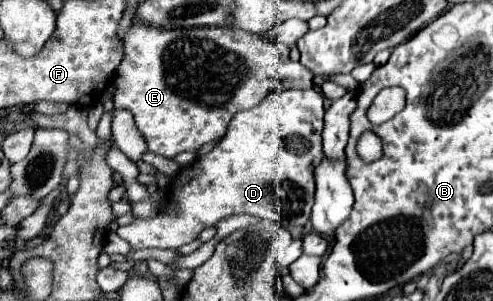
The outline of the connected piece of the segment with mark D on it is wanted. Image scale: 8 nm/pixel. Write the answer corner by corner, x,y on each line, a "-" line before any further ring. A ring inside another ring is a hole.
282,90
270,92
258,106
236,114
228,126
226,136
214,146
212,152
198,158
194,164
182,168
166,198
176,204
174,214
158,212
150,218
136,218
128,226
120,226
116,234
124,238
132,252
144,248
164,248
178,250
198,238
204,228
216,226
220,220
234,214
252,214
266,220
286,222
286,228
304,226
310,220
310,210
314,204
314,176
312,168
322,160
322,118
324,118
324,96
316,90

